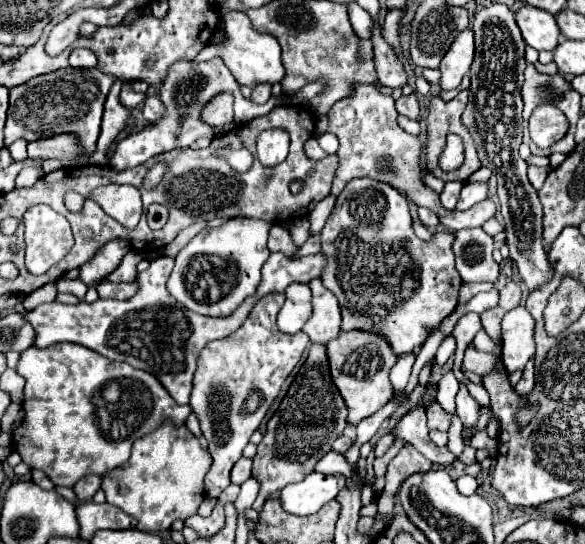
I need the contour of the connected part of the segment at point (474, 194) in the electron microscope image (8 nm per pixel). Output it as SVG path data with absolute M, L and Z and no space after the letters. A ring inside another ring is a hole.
M467 182L463 186L463 190L461 190L461 196L459 196L459 202L457 202L455 210L467 210L467 208L471 208L473 204L477 204L477 202L481 202L485 198L487 198L487 184L481 184L481 182L471 184L471 182Z

